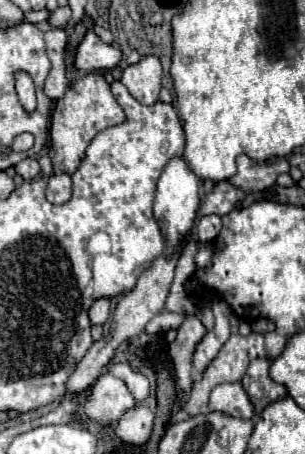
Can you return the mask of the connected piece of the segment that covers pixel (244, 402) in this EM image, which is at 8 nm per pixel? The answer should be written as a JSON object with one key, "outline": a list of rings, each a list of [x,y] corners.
{"outline":[[[223,383],[217,385],[211,391],[209,399],[209,409],[211,411],[221,411],[239,419],[253,419],[253,403],[249,401],[249,395],[245,393],[241,383]]]}

